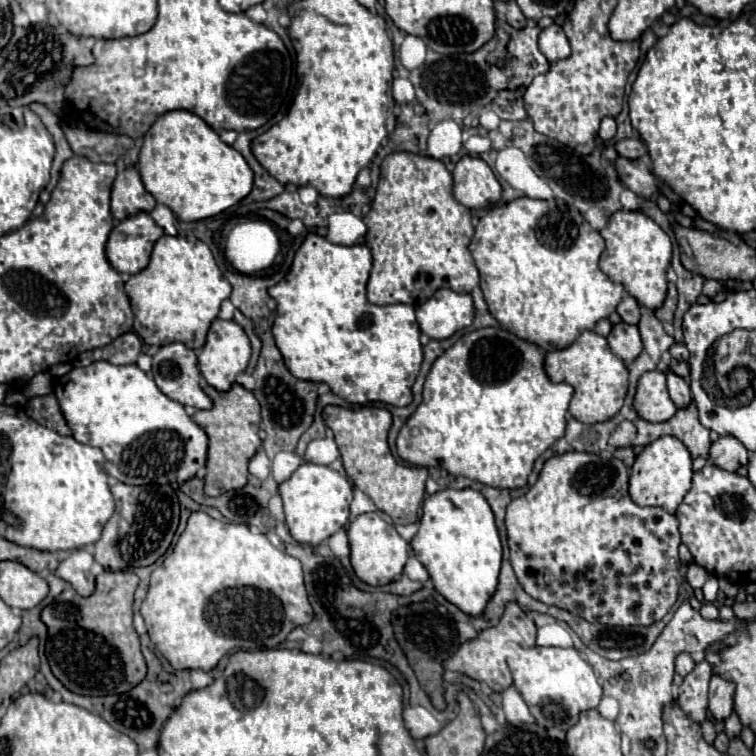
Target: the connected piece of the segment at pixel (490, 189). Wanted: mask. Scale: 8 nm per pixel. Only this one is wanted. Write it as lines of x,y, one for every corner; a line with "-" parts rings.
462,156
452,170
454,198
466,208
488,208
502,198
500,182
478,156

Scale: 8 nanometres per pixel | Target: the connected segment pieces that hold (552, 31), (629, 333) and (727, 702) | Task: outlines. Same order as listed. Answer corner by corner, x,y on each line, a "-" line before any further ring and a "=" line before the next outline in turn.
552,24
540,32
538,46
540,46
540,52
548,58
548,62
556,62
556,60
570,56
568,38
566,38
562,26
558,26
558,24
=
618,322
612,326
612,332
606,336
608,344
612,346
612,352
620,356
624,362
634,360
642,352
642,340
638,334
638,328
634,324
=
712,676
710,680
710,704
708,710
712,714
714,720
722,722
732,714
732,706
734,706
734,684
728,680
722,680
720,676

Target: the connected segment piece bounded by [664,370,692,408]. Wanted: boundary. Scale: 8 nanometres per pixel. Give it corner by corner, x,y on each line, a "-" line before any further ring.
664,370
664,372
668,372
668,374
666,374
666,386
668,386
668,392
670,392
672,402
674,402
678,408
688,406
690,400
692,400
692,396
690,396
690,386
688,386
680,376
676,376
674,372
670,372
670,370

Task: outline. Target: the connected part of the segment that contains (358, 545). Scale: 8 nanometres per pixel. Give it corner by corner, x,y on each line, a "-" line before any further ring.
368,512
368,514
356,516
350,522
350,528
348,528
350,562
352,562
352,568
354,568
354,574
370,586
390,584
394,578
398,578
402,574
402,568
408,560
408,542
414,538
416,530
418,530
418,524
406,524
406,526
394,528
378,512

